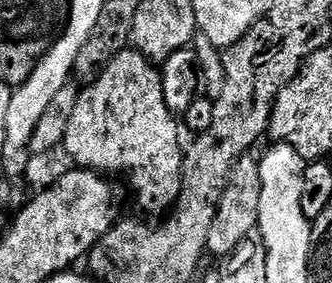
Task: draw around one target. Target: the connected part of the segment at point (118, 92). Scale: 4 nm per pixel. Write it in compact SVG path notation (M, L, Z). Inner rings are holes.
M129 49L118 53L118 57L114 57L114 61L106 65L99 77L79 92L77 105L69 117L62 147L63 150L68 150L68 155L76 162L73 164L77 168L101 173L117 171L118 174L125 175L136 194L136 203L142 210L167 212L176 206L184 174L180 131L182 132L181 124L177 116L167 108L163 97L163 81L157 64L151 63L139 51Z

